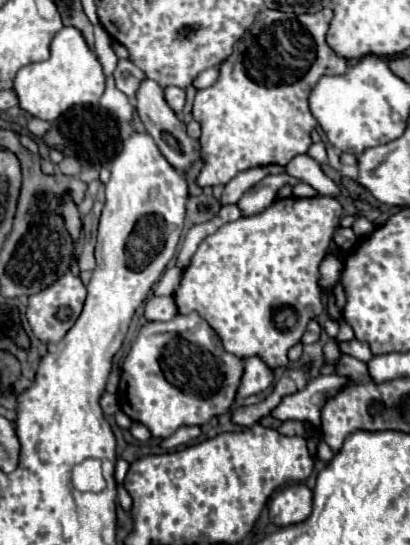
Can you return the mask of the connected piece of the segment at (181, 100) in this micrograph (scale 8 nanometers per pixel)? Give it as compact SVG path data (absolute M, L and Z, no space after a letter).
M166 87L164 93L166 93L166 103L180 115L182 109L184 109L184 103L186 103L184 89L180 89L180 87Z

